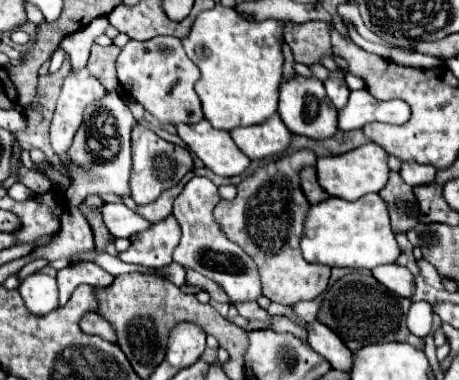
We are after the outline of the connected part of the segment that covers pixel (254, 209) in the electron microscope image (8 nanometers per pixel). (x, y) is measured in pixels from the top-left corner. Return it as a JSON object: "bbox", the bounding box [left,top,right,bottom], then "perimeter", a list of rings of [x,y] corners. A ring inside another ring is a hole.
{"bbox":[214,151,330,305],"perimeter":[[[312,151],[280,157],[246,177],[238,185],[238,197],[234,201],[222,199],[214,207],[214,219],[224,235],[256,261],[264,295],[282,305],[316,299],[326,289],[330,277],[330,267],[312,265],[300,253],[304,219],[310,211],[310,201],[300,187],[300,171],[308,165],[316,165]]]}

